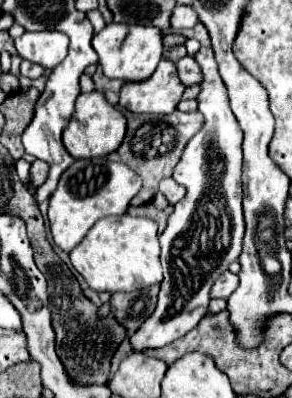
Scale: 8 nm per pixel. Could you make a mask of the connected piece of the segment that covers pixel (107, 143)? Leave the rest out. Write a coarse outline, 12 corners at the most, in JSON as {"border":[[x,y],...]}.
{"border":[[103,93],[77,97],[63,131],[75,159],[109,155],[125,117]]}

